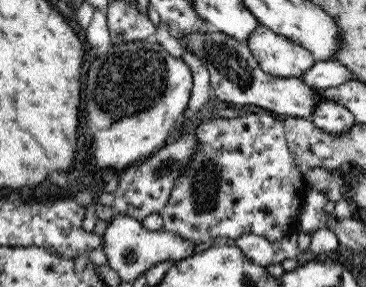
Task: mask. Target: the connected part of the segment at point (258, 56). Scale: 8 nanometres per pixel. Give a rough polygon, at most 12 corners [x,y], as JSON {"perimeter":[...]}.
{"perimeter":[[263,24],[245,43],[271,76],[299,78],[308,48]]}

